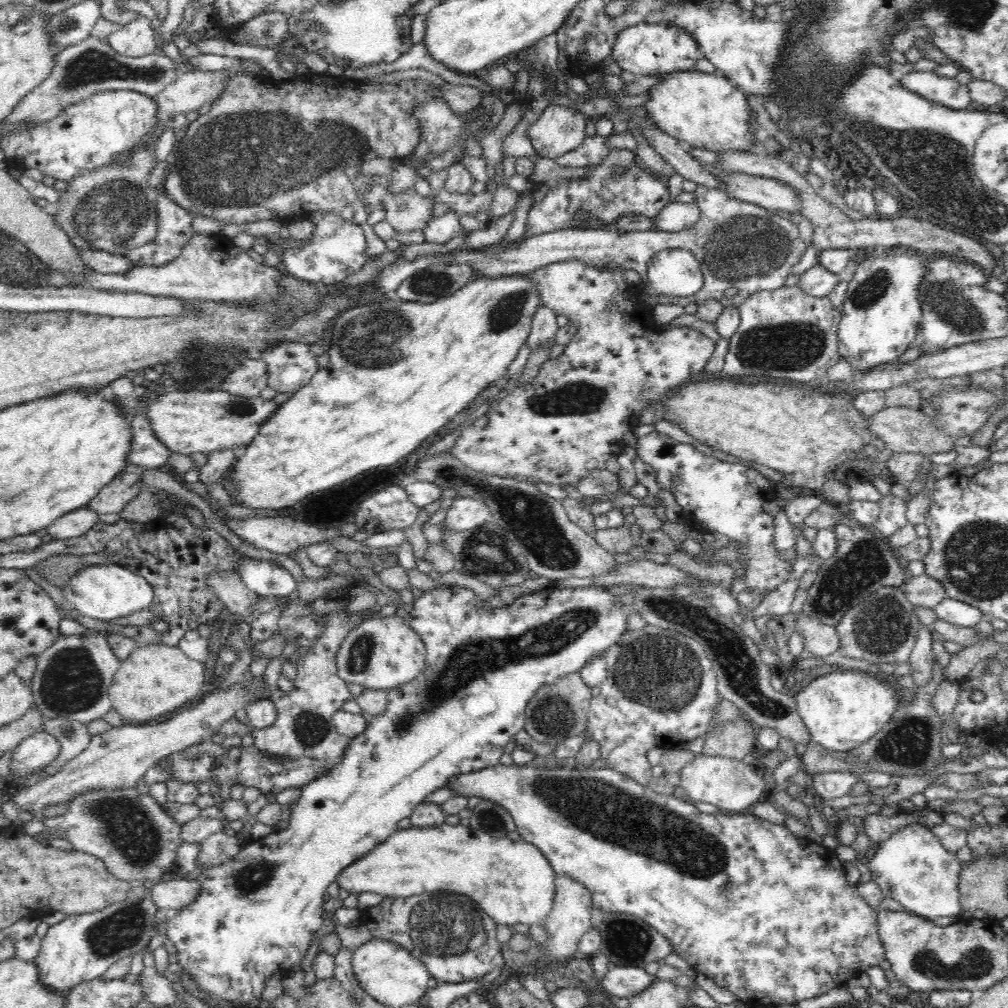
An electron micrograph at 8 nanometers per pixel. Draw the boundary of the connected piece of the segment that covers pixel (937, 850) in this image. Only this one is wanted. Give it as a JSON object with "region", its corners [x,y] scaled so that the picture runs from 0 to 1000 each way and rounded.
{"region":[[[904,816],[891,822],[873,837],[860,859],[877,890],[893,895],[901,906],[921,913],[953,908],[952,853],[934,838],[921,820]]]}

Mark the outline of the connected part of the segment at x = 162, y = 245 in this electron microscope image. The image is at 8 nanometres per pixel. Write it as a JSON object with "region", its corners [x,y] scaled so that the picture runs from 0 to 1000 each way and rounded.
{"region":[[[160,192],[155,203],[155,236],[143,244],[127,248],[123,253],[134,264],[169,262],[181,250],[181,244],[185,244],[187,238],[195,232],[190,225],[190,217],[188,209]]]}

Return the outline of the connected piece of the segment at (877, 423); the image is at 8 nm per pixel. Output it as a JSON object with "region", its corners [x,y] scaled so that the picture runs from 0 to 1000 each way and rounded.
{"region":[[[877,403],[873,409],[861,416],[861,426],[887,449],[917,450],[920,454],[927,449],[940,449],[948,443],[948,434],[940,434],[933,430],[925,417],[914,406],[896,405],[895,403]]]}

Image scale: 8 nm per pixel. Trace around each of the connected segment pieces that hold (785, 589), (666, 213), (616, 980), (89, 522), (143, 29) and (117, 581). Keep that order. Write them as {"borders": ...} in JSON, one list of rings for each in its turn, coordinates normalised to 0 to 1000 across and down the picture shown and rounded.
{"borders":[[[[783,573],[765,585],[756,593],[755,598],[745,606],[749,615],[754,618],[766,610],[782,609],[786,595],[788,595],[788,589],[792,584],[794,584],[794,574]]],[[[675,200],[664,201],[649,214],[650,226],[661,230],[675,230],[679,226],[688,224],[694,218],[694,205],[690,200],[678,202]]],[[[603,956],[603,964],[595,976],[606,988],[626,990],[643,980],[651,971],[651,967],[643,966],[639,960]]],[[[88,503],[67,508],[47,522],[48,531],[57,536],[79,533],[88,528],[98,517],[97,509]]],[[[140,15],[109,33],[105,42],[126,58],[141,58],[157,51],[151,20]]],[[[116,559],[85,563],[76,567],[62,585],[65,595],[69,596],[78,609],[107,617],[147,603],[153,593],[151,580],[143,571]]]]}

